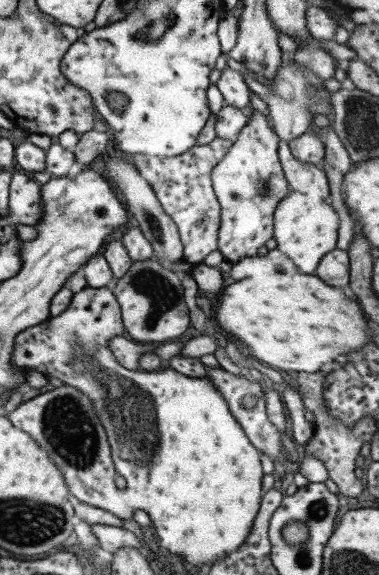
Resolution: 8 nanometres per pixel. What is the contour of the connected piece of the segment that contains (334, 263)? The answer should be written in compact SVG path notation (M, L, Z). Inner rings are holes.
M334 249L327 252L320 259L316 269L316 276L332 287L341 288L348 292L348 296L354 296L348 286L350 284L350 264L348 264L348 253L345 250Z

